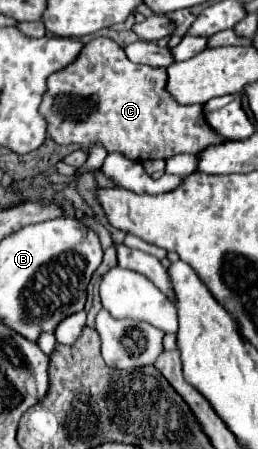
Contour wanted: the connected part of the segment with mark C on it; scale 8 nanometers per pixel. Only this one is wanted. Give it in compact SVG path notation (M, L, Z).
M94 38L84 46L76 62L48 78L48 92L44 94L40 106L40 112L48 120L48 136L52 136L52 140L58 144L80 144L84 150L88 150L96 142L102 142L108 148L108 152L122 152L126 158L134 162L144 162L148 158L166 160L180 152L198 154L200 150L204 150L204 146L226 142L226 138L220 138L204 122L204 106L202 104L180 106L172 98L172 94L166 92L166 80L168 80L166 70L134 64L128 60L124 50L110 38Z

